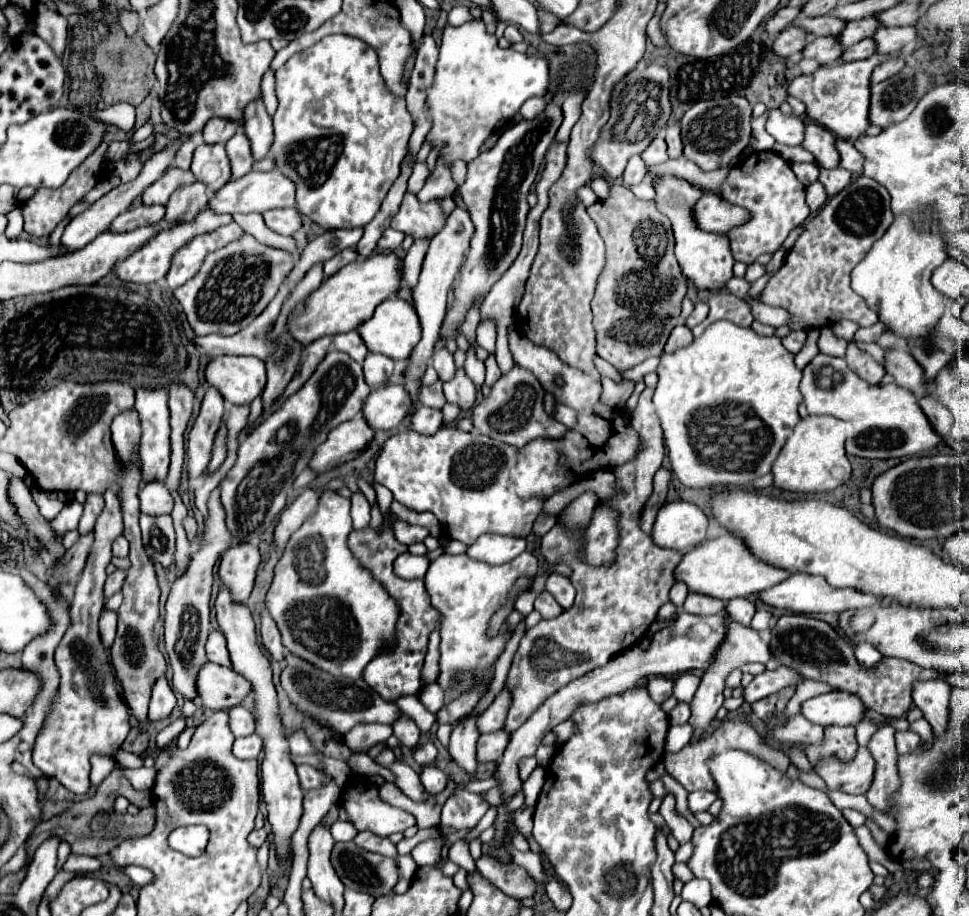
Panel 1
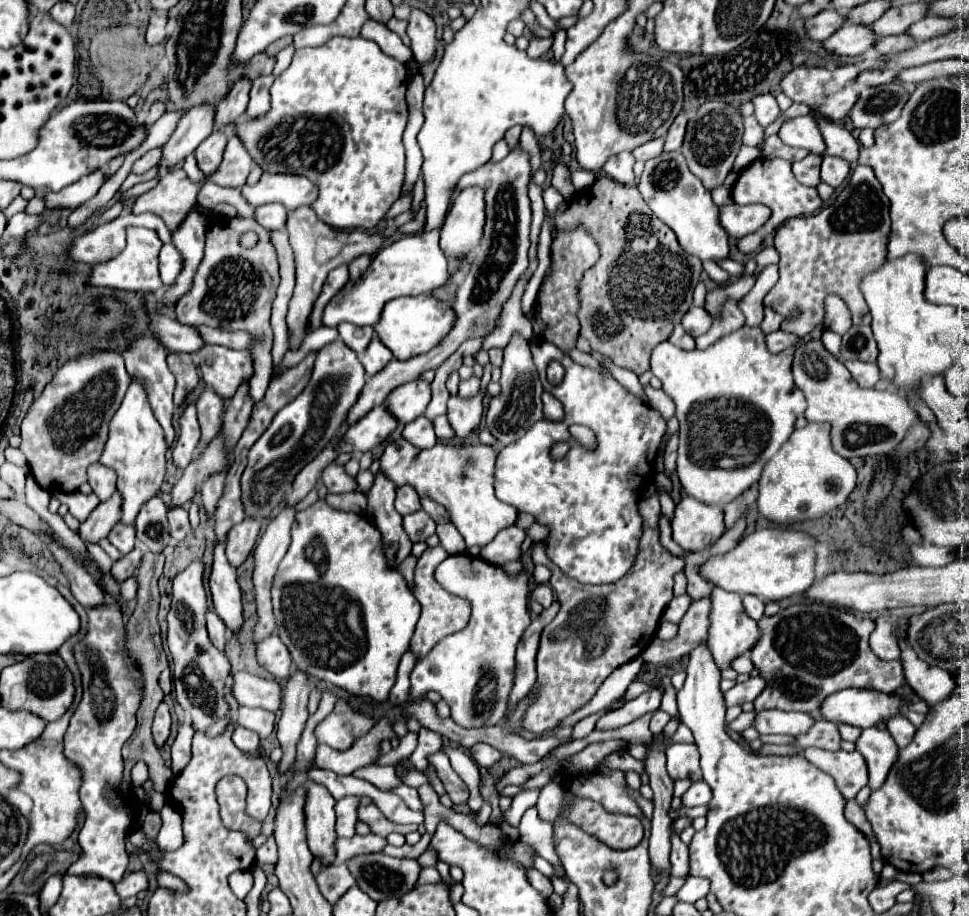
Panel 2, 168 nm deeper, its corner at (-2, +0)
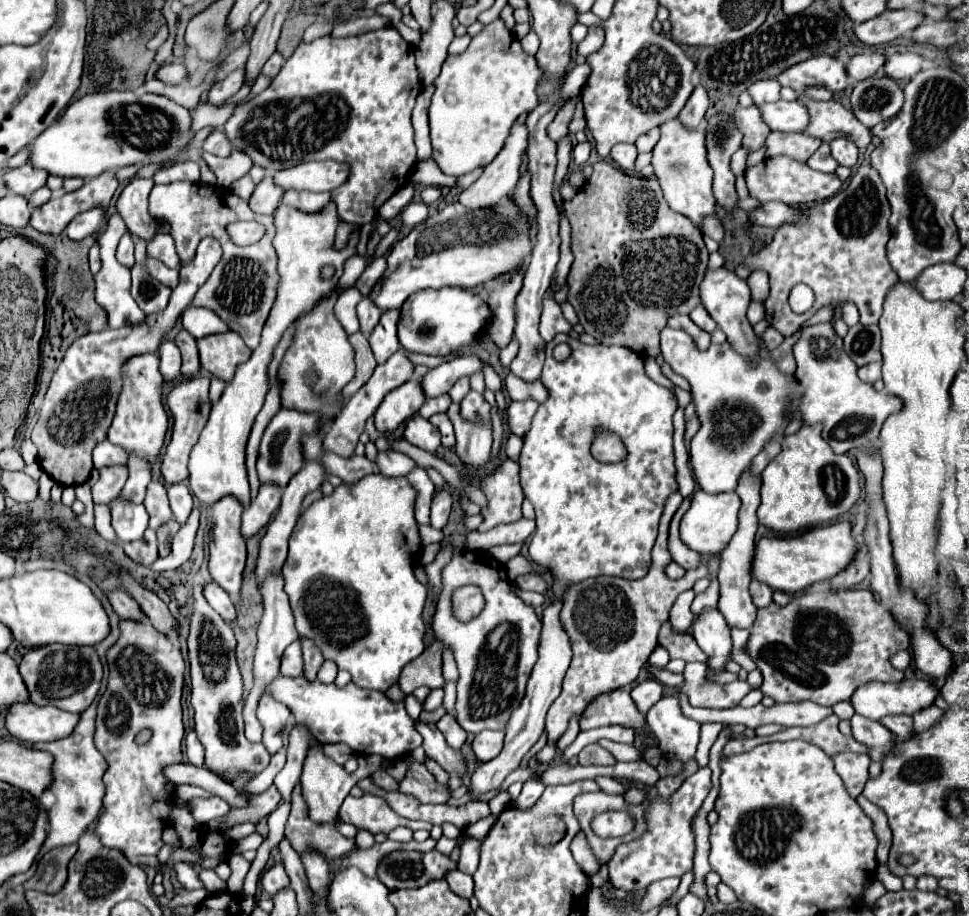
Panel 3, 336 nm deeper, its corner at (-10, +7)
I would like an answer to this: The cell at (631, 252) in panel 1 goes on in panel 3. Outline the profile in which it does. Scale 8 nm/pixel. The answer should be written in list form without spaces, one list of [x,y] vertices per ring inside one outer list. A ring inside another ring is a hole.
[[[608,161],[594,163],[594,175],[590,175],[572,201],[564,203],[564,213],[572,227],[570,249],[574,255],[568,273],[568,303],[578,313],[580,325],[604,345],[622,345],[640,357],[658,357],[660,331],[668,325],[668,319],[690,313],[700,305],[698,287],[708,267],[708,249],[702,241],[702,233],[690,219],[668,209],[654,175],[630,177]]]

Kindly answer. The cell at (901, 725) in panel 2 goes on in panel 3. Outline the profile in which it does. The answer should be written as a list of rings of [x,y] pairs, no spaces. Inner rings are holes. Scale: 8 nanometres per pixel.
[[[888,715],[882,719],[884,727],[888,727],[898,741],[912,737],[912,717],[910,715]]]

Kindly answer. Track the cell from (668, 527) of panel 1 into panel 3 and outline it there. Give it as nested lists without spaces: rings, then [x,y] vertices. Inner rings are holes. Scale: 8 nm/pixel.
[[[702,489],[694,491],[690,509],[684,513],[680,521],[680,535],[682,541],[698,551],[698,553],[722,553],[728,545],[728,539],[736,533],[736,515],[740,509],[740,497],[736,493],[724,493],[724,495],[708,495]]]

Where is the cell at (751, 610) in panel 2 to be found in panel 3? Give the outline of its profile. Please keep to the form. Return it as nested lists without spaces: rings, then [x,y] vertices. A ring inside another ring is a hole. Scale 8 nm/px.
[[[752,581],[750,583],[750,595],[752,595],[752,601],[756,607],[768,607],[772,603],[772,589],[768,585],[762,585],[758,581]]]

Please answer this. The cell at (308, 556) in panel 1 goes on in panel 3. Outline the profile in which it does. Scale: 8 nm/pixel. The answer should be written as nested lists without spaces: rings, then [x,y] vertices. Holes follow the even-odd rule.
[[[368,475],[364,477],[360,483],[356,483],[354,487],[346,487],[344,483],[338,485],[334,489],[332,495],[322,497],[318,501],[314,501],[298,519],[296,529],[290,535],[290,549],[288,549],[288,559],[282,567],[286,585],[284,591],[290,597],[290,607],[294,613],[294,625],[300,637],[312,639],[316,643],[316,647],[322,651],[324,659],[334,661],[338,665],[338,669],[344,669],[352,675],[352,681],[358,687],[364,689],[376,689],[376,691],[386,691],[390,685],[394,685],[400,677],[400,671],[406,663],[410,663],[412,659],[416,659],[422,651],[422,635],[424,635],[424,621],[422,621],[422,611],[426,605],[426,589],[424,585],[420,585],[412,573],[414,569],[414,561],[420,549],[420,537],[418,537],[418,523],[414,519],[414,497],[416,493],[410,489],[410,483],[406,479],[388,479],[384,475]]]

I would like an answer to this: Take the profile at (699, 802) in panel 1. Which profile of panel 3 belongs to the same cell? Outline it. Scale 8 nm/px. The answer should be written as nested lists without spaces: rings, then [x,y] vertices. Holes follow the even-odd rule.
[[[708,767],[698,769],[694,775],[684,779],[680,789],[672,795],[670,801],[654,801],[650,803],[648,811],[648,831],[630,843],[622,843],[614,857],[608,863],[610,883],[616,889],[636,891],[648,887],[650,883],[666,877],[682,877],[686,871],[692,869],[694,859],[694,835],[690,829],[690,821],[700,809],[702,801],[708,797],[712,789],[712,771]]]

